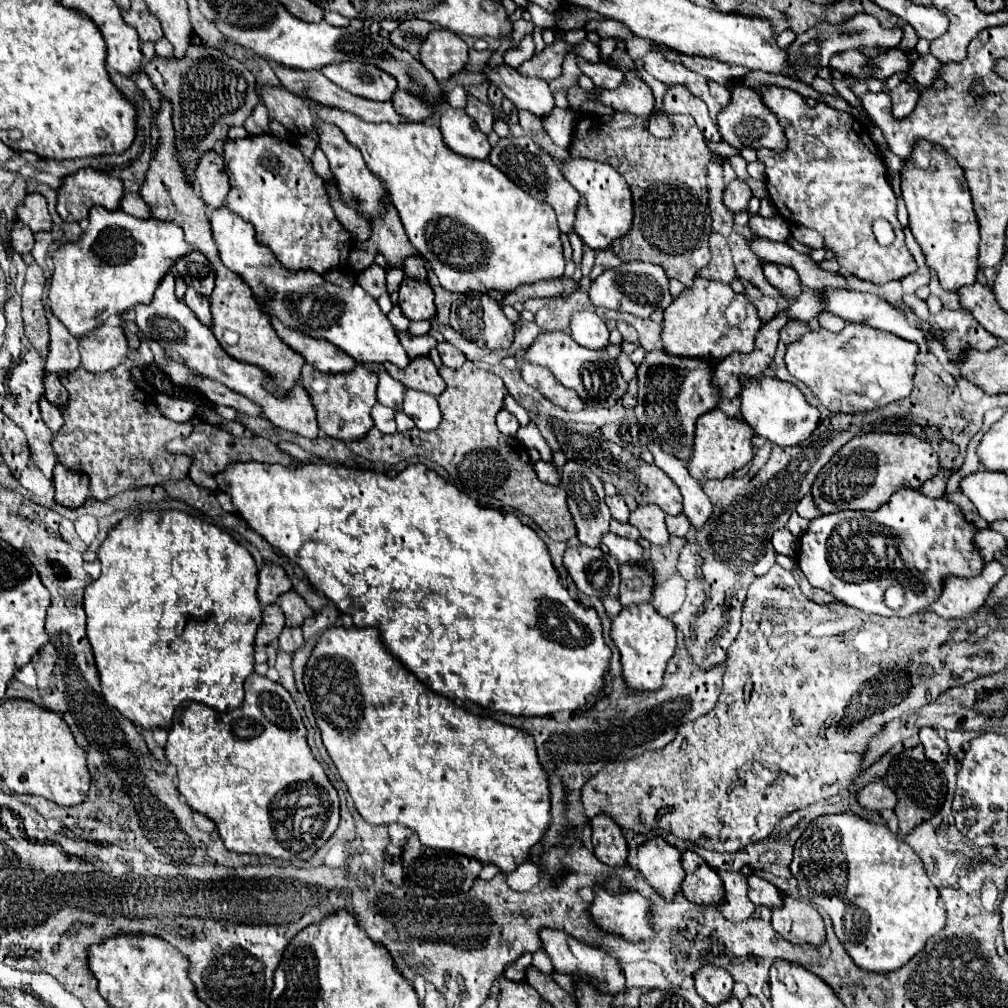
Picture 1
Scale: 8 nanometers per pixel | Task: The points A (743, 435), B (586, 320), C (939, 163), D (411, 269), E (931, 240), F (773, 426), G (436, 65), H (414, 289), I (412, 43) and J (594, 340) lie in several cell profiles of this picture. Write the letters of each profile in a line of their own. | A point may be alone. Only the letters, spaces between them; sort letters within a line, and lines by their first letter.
A
B J
C E
D
F
G
H
I

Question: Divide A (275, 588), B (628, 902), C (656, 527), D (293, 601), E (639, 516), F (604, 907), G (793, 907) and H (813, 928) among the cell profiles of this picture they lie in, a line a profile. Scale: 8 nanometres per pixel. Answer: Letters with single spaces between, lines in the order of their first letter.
A
B F
C E
D
G H

